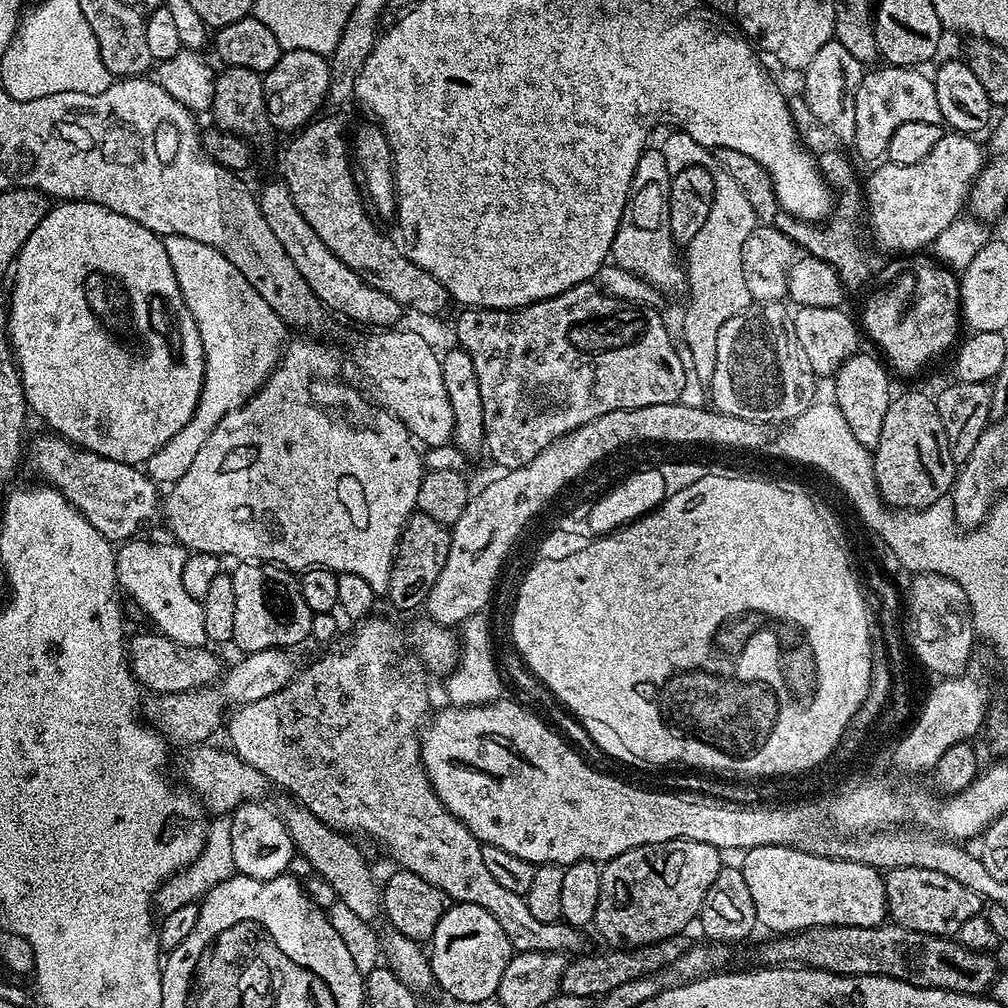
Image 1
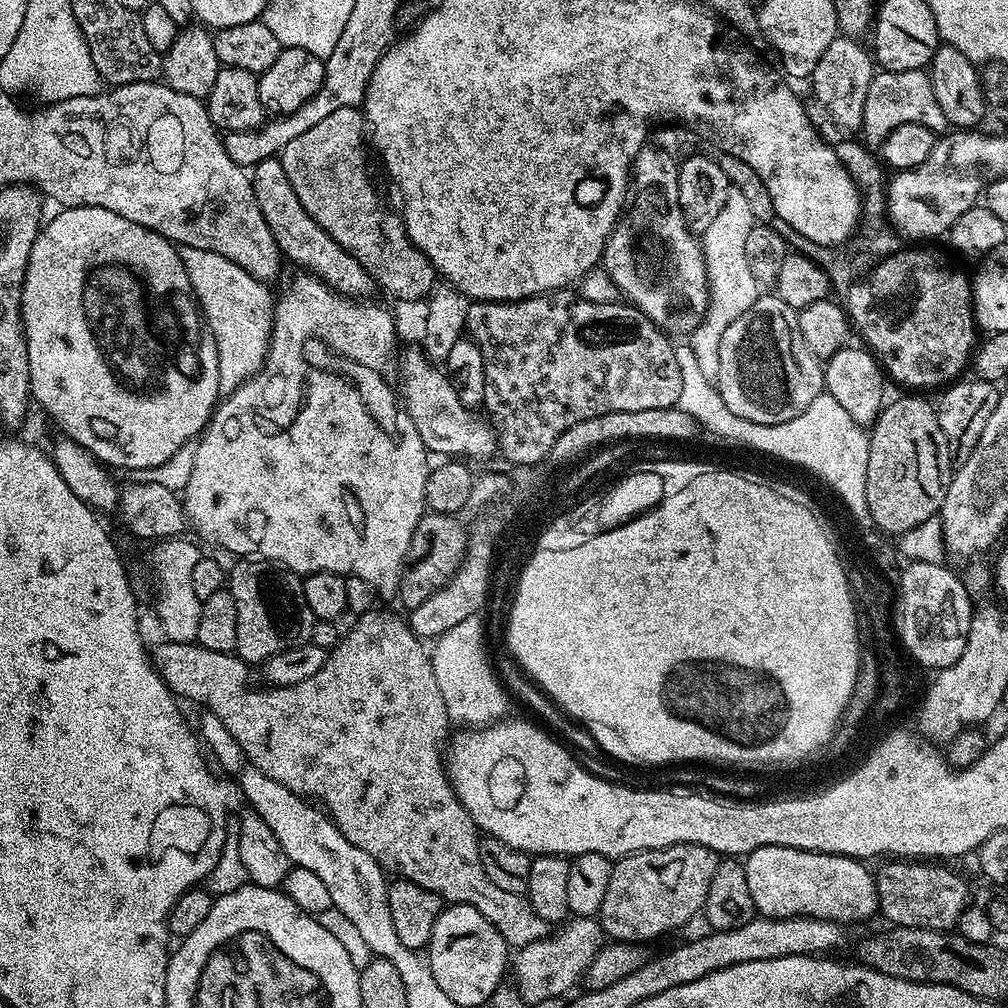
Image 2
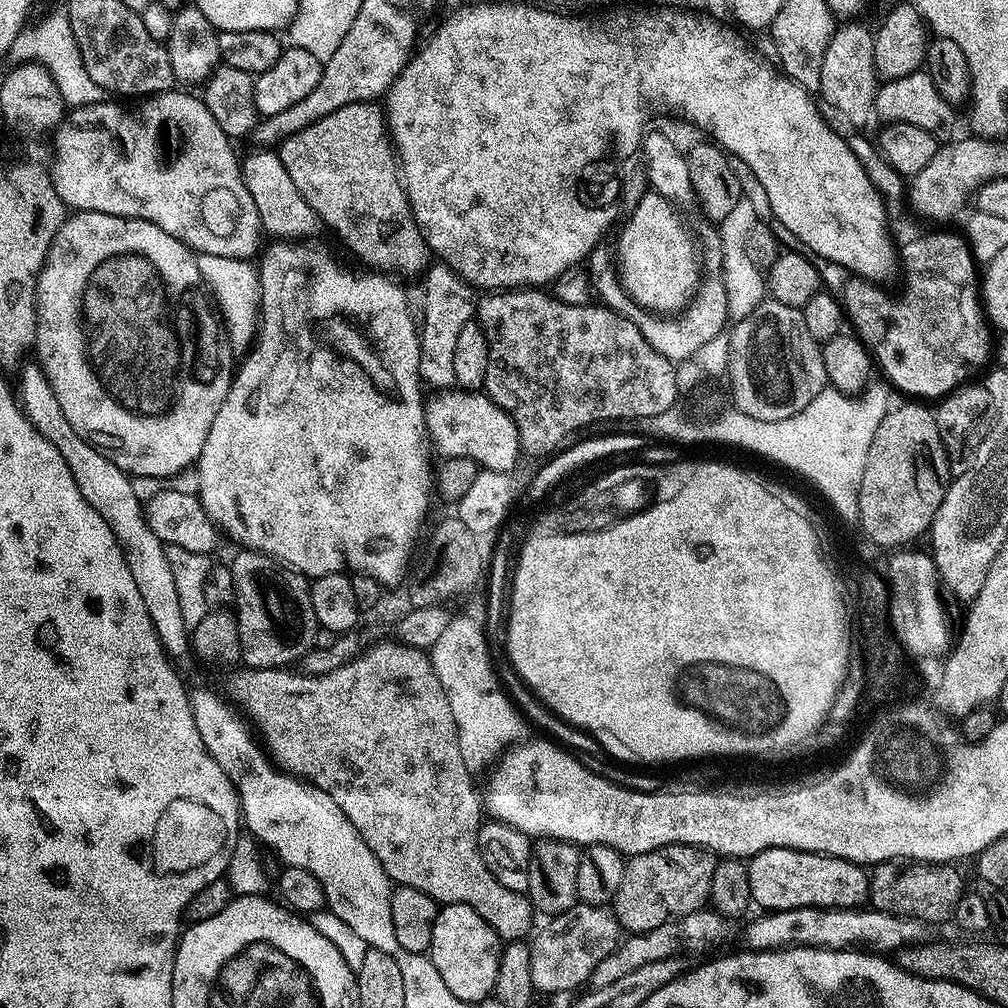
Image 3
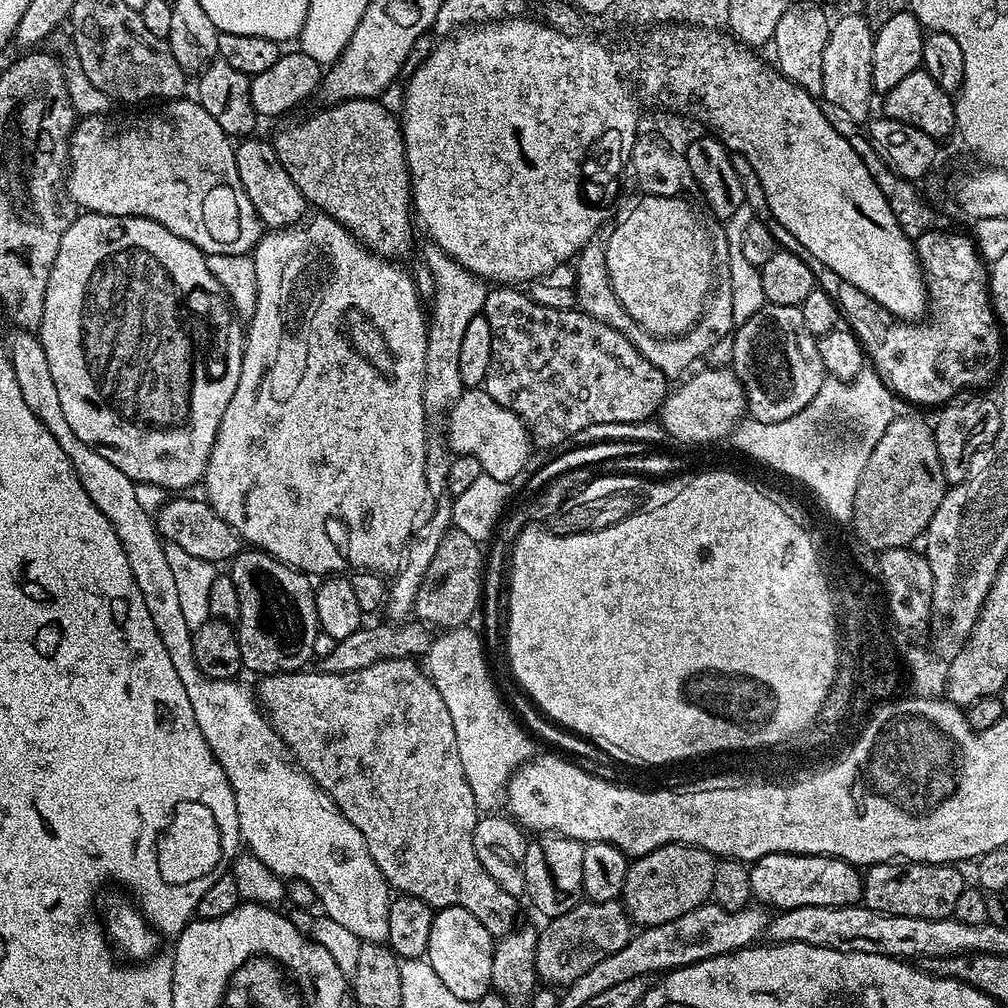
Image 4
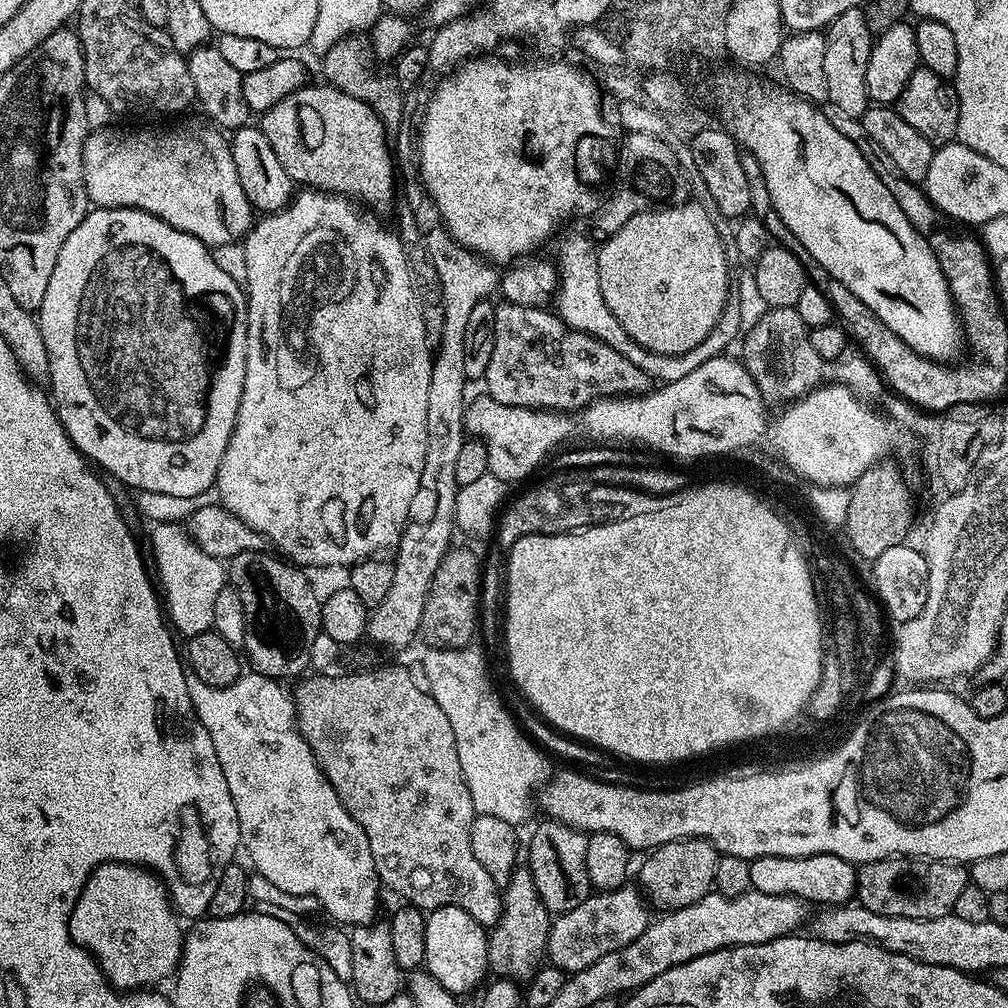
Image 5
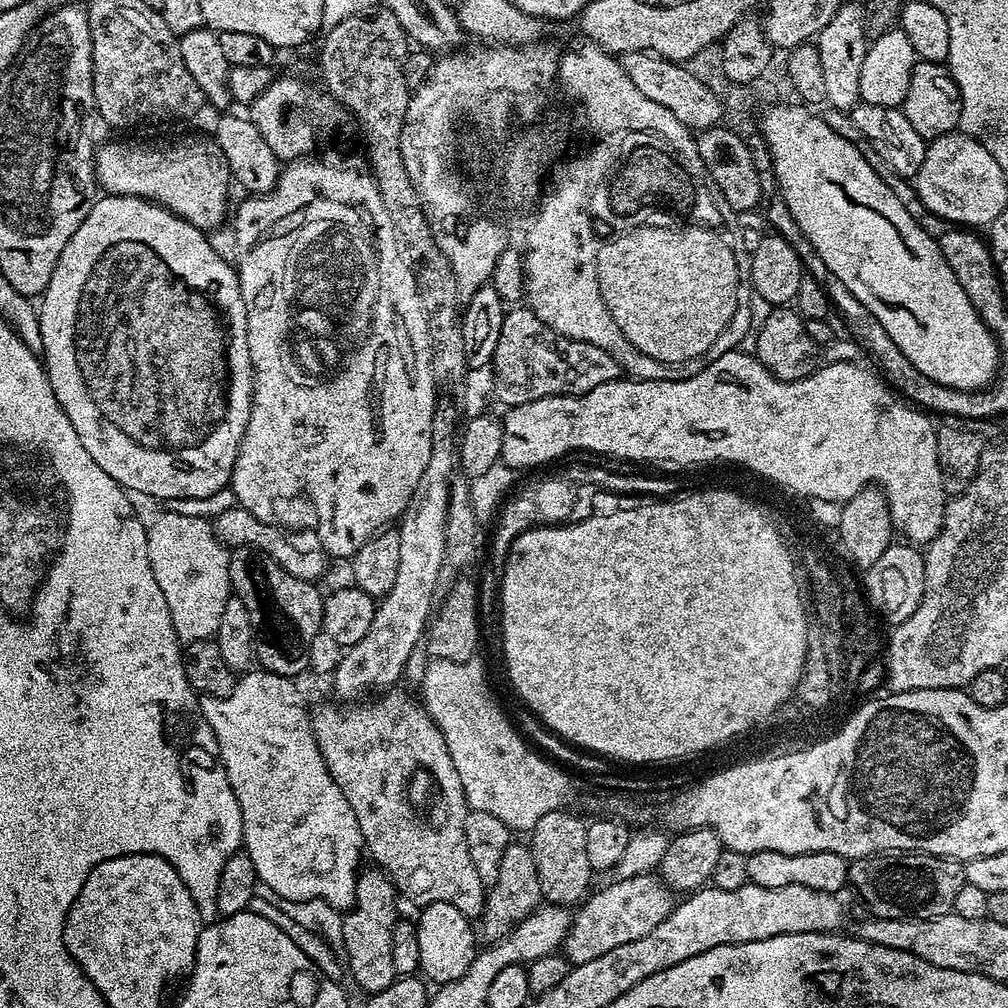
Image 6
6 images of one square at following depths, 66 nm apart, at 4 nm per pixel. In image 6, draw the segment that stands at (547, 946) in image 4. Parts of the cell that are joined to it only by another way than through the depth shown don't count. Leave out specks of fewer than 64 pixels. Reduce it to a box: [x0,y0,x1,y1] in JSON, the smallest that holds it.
[562,874,674,966]

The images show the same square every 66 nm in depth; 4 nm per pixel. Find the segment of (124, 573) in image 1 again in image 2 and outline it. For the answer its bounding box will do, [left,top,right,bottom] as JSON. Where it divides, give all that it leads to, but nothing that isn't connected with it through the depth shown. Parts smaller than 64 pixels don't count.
[150,536,202,644]

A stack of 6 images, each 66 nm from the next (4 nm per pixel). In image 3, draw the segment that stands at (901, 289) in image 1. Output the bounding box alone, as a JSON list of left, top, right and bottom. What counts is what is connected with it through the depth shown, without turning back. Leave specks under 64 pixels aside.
[842,231,994,398]

